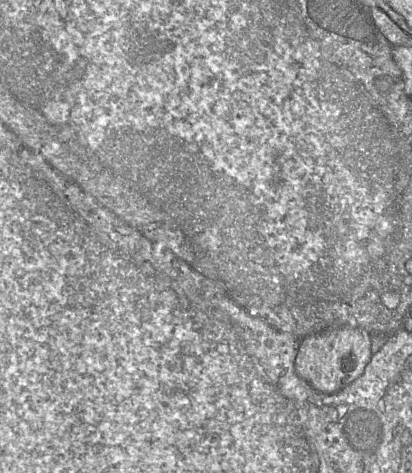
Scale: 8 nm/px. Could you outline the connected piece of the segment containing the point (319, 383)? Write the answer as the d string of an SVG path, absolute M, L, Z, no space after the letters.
M342 326L299 340L294 361L296 374L323 394L334 394L359 378L372 357L370 334L362 329Z

